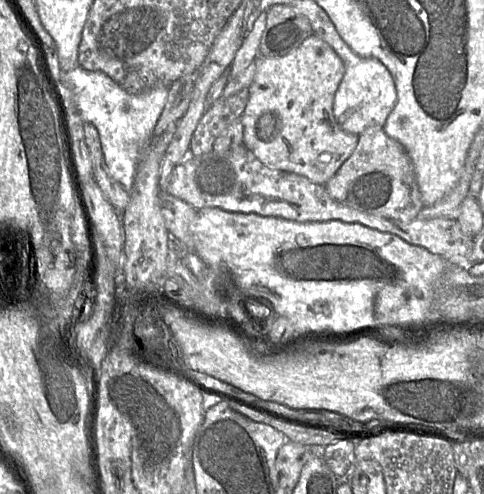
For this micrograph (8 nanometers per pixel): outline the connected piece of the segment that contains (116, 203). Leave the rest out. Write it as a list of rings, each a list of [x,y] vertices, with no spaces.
[[[84,123],[84,138],[90,152],[95,182],[115,210],[122,213],[130,203],[130,191],[127,191],[110,176],[105,163],[99,133],[93,124]]]

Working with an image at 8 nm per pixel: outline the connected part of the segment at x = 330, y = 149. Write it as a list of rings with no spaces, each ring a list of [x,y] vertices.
[[[312,35],[294,51],[281,57],[258,57],[249,99],[241,117],[244,145],[267,167],[303,176],[324,186],[352,155],[359,135],[343,130],[333,114],[336,91],[344,77],[341,58],[321,37]]]

